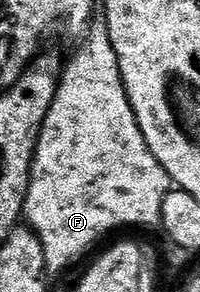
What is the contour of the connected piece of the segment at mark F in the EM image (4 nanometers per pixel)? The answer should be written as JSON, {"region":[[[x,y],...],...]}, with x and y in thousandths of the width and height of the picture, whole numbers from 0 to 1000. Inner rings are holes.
{"region":[[[515,58],[460,62],[410,140],[380,188],[315,229],[270,349],[230,384],[120,675],[115,757],[200,825],[225,918],[260,945],[330,921],[375,884],[410,880],[515,801],[595,774],[775,777],[800,753],[810,685],[830,685],[870,637],[855,603],[790,562],[690,438]]]}

